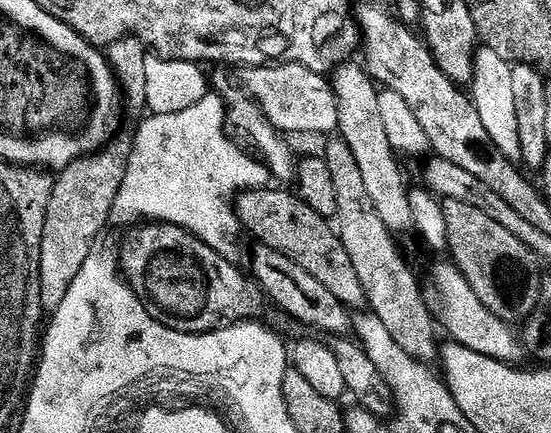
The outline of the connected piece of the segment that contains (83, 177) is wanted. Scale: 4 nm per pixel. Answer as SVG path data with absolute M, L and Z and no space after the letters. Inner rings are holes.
M118 146L110 152L82 158L58 175L52 204L49 205L46 257L41 258L43 270L49 276L58 273L59 277L63 278L68 274L75 274L84 268L87 262L92 261L91 249L94 248L99 233L106 228L107 221L110 223L113 218L113 207L93 202L93 192L97 192L97 188L109 188L107 180L113 180L113 174L117 174L117 162L127 162L128 147ZM113 160L117 162L113 164ZM97 180L105 180L105 184L101 186Z

